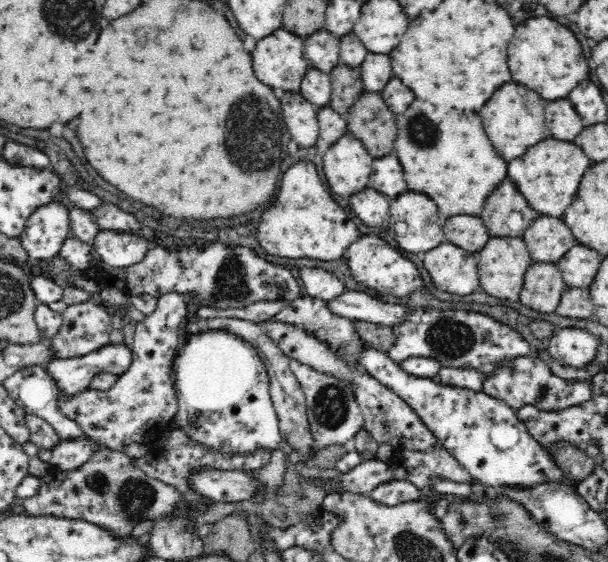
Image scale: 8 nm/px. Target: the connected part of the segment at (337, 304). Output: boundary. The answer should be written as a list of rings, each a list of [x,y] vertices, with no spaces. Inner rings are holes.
[[[347,288],[333,300],[327,300],[327,307],[331,313],[352,321],[373,322],[390,327],[403,322],[410,310],[407,306],[380,301],[371,291],[352,288]]]

